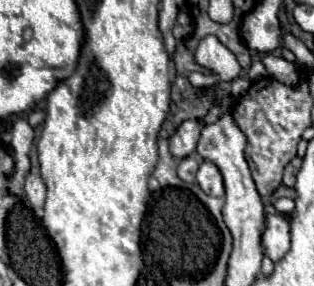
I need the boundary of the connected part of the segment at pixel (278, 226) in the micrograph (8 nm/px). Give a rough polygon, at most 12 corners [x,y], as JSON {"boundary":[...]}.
{"boundary":[[267,214],[261,246],[275,262],[289,250],[289,224]]}

